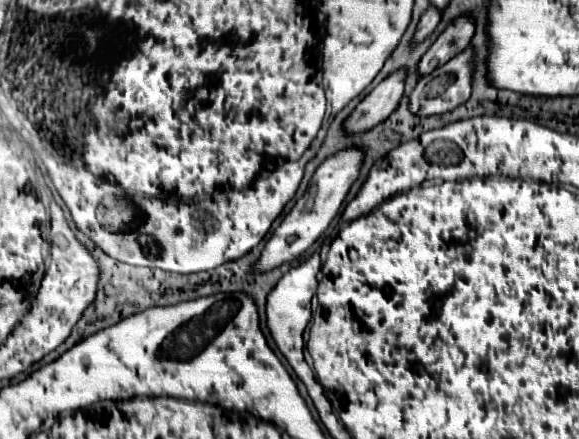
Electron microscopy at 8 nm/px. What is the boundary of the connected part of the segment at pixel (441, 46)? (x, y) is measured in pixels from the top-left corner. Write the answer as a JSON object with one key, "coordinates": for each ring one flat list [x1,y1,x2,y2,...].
{"coordinates":[[461,16,461,18,453,20,445,28,445,32,435,40,435,44,419,60,419,64,417,64,419,76,431,74,435,68,449,62,455,54,463,52,473,38,473,30,475,30,475,26,473,26,471,18]]}

